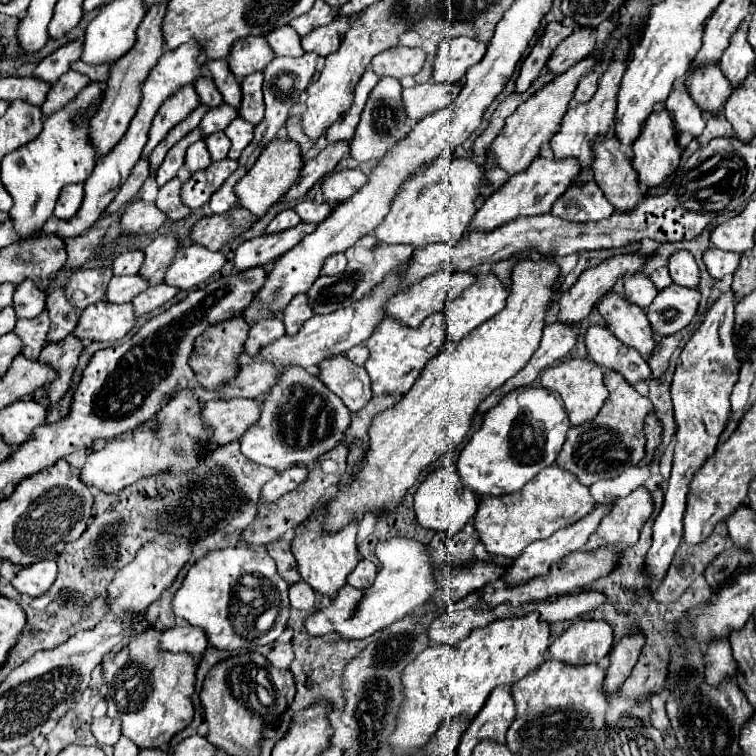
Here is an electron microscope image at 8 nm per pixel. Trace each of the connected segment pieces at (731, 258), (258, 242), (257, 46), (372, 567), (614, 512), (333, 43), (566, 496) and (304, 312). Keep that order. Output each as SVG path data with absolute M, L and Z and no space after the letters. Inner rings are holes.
M708 248L702 256L708 272L712 278L722 280L726 274L734 274L736 268L740 266L740 254L736 252L726 252L720 248Z
M300 222L296 228L290 228L288 232L280 232L276 236L262 234L258 238L246 240L236 250L234 270L240 274L240 272L256 268L256 266L270 266L276 258L280 258L290 248L294 248L306 234L314 232L314 228L316 228L316 224Z
M246 36L232 44L226 62L232 68L232 74L242 80L254 72L262 72L272 58L272 50L262 36Z
M360 560L352 576L348 576L348 584L356 588L370 588L376 580L376 564L370 560Z
M640 486L626 498L616 498L610 512L600 520L598 528L590 536L586 550L600 546L614 546L618 552L638 542L640 528L654 512L652 494Z
M336 16L336 20L332 24L320 26L312 34L302 38L302 48L306 52L316 52L318 56L326 58L328 54L332 54L340 48L342 38L344 38L348 28L350 28L350 18Z
M550 466L544 472L540 472L536 480L528 482L520 492L514 492L512 496L496 496L496 500L480 500L474 526L488 554L514 560L530 542L552 536L556 530L582 520L592 510L594 510L594 498L590 496L590 488L584 486L568 470Z
M300 294L296 296L288 308L284 310L284 326L286 326L286 334L288 336L294 336L298 334L298 330L304 326L304 322L312 316L312 310L308 308L308 300L306 300L306 294Z

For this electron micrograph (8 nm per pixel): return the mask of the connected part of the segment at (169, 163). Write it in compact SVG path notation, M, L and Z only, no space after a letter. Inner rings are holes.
M192 130L188 136L184 136L176 146L172 146L172 150L166 154L162 166L158 168L158 174L156 174L156 182L158 186L164 186L168 180L172 180L176 176L176 172L182 168L184 164L184 154L186 154L186 148L190 144L194 144L196 140L200 140L200 130Z

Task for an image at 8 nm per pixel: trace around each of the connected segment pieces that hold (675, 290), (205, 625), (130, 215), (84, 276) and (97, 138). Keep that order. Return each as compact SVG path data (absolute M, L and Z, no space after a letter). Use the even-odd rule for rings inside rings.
M670 284L658 292L654 302L646 308L646 316L658 336L670 336L692 322L698 306L700 290Z
M242 546L224 548L208 552L188 570L172 600L172 612L196 628L184 626L164 630L158 644L160 652L186 652L190 656L202 656L208 644L226 652L252 650L278 640L284 632L290 614L288 584L278 576L274 560L264 550L248 552ZM268 612L274 612L274 622L266 628L260 624L260 616Z
M136 200L136 202L130 202L122 214L122 230L130 230L136 236L152 234L158 228L162 228L166 220L168 218L160 208L156 208L154 202Z
M94 268L94 270L78 270L64 284L68 300L76 306L76 310L84 310L90 304L96 304L106 298L108 284L112 280L112 268Z
M160 4L160 8L152 8L152 12L148 12L144 16L144 20L138 28L136 48L132 48L132 52L128 52L128 56L124 56L124 60L120 60L120 64L112 66L112 76L108 80L108 90L106 90L104 102L102 102L100 110L96 112L96 116L90 120L88 142L92 144L92 148L96 148L96 160L106 156L124 138L124 134L130 126L130 120L134 118L134 112L140 102L140 84L144 82L144 78L148 76L148 72L152 70L152 66L158 62L158 58L164 52L164 34L162 34L164 12L166 12L166 4Z

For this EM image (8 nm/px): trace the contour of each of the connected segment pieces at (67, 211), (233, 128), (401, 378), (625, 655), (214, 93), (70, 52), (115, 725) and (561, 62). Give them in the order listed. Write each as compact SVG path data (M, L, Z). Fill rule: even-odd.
M72 184L72 186L64 188L64 192L60 192L60 200L56 202L54 216L60 220L70 220L80 210L82 200L84 200L82 184Z
M234 118L228 128L224 130L224 134L230 138L232 146L230 146L230 152L228 152L228 158L238 158L240 152L252 142L252 134L254 134L254 126L244 122L242 118Z
M444 312L428 316L418 328L410 328L394 318L384 320L384 324L380 324L380 328L376 328L376 332L366 342L370 358L364 364L364 368L370 374L372 392L376 396L406 394L412 388L412 384L420 378L428 360L432 360L440 352L442 344L444 344Z
M634 628L630 636L626 636L620 644L614 646L614 650L610 652L610 668L604 680L604 690L608 694L614 692L630 676L630 670L638 660L642 644L644 644L644 636Z
M208 76L200 78L200 80L194 84L194 88L196 88L196 94L198 94L198 98L200 98L200 104L204 104L204 106L208 106L208 108L216 108L216 106L222 104L222 96L220 96L220 92L216 90L212 78L208 78Z
M70 42L70 44L60 46L56 52L52 52L50 56L42 58L36 64L32 76L46 80L50 86L54 86L56 80L60 80L60 76L70 70L72 62L80 58L80 48L82 48L82 42Z
M108 716L104 718L96 718L92 722L92 734L94 738L98 740L100 746L108 744L108 746L114 746L118 740L120 740L120 722L118 720L112 720Z
M580 26L562 44L558 44L546 68L558 76L568 68L572 68L576 62L580 62L582 58L590 56L594 52L594 46L596 46L596 30L588 26Z

